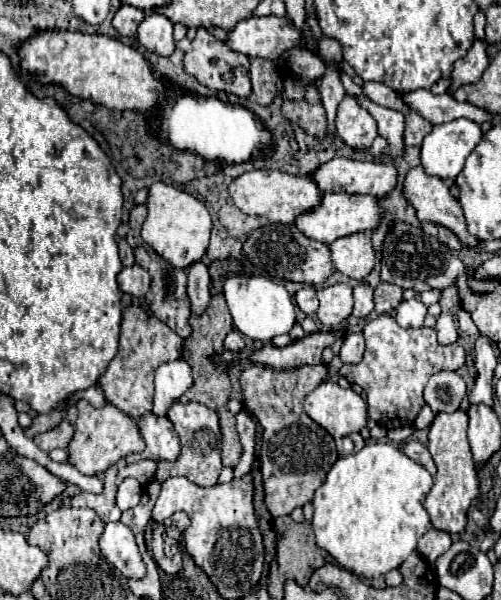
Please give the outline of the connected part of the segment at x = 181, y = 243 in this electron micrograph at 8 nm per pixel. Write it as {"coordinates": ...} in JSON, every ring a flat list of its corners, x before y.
{"coordinates":[[155,182,149,186,147,198,147,218,143,222,141,238,165,260,169,260,177,268,187,268,189,264,201,260,209,244,211,232,211,214,203,202,195,196,177,190,171,184]]}

